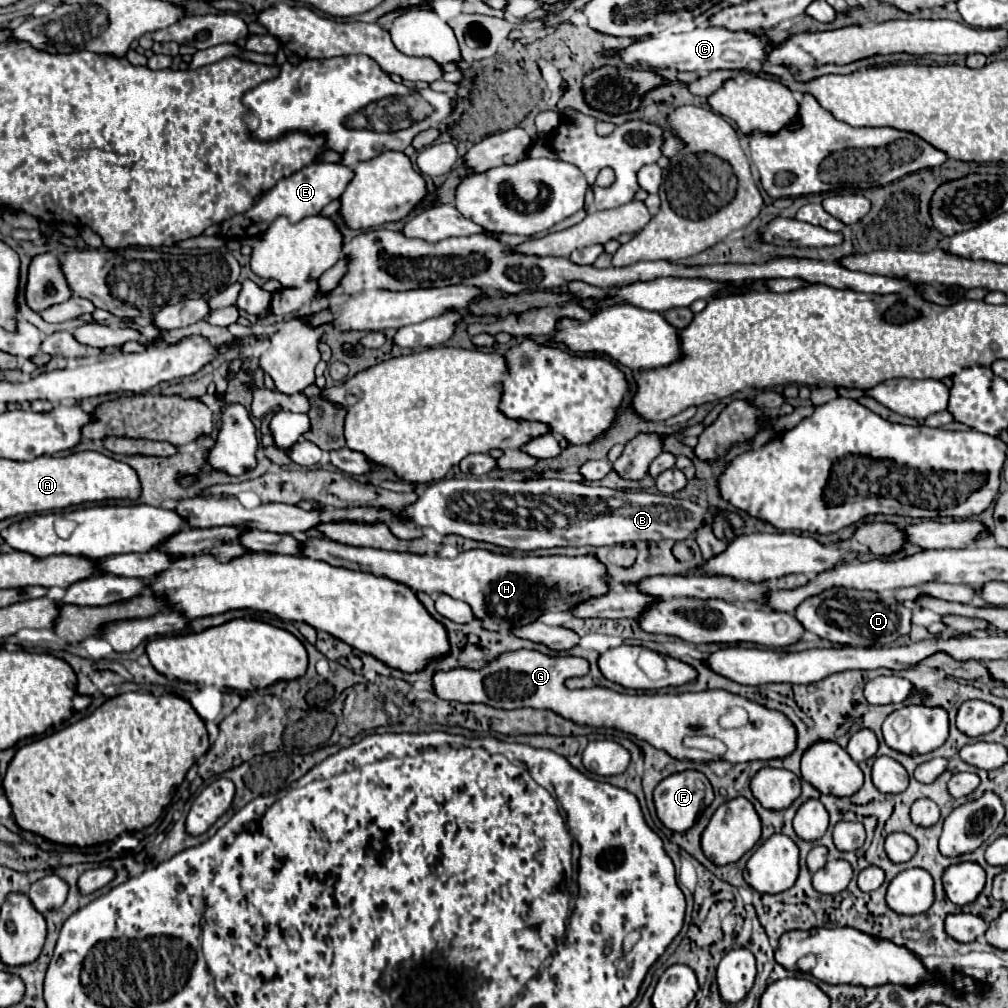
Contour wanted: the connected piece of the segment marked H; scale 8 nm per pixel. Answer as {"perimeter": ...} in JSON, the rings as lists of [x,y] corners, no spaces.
{"perimeter":[[[307,537],[301,541],[301,553],[311,559],[327,561],[337,567],[383,575],[409,585],[413,591],[445,593],[471,605],[475,619],[489,631],[507,631],[531,623],[545,611],[571,611],[577,603],[599,597],[609,591],[605,567],[591,555],[585,557],[509,557],[481,549],[459,553],[453,559],[439,555],[393,553],[369,547],[343,545],[327,537]]]}

